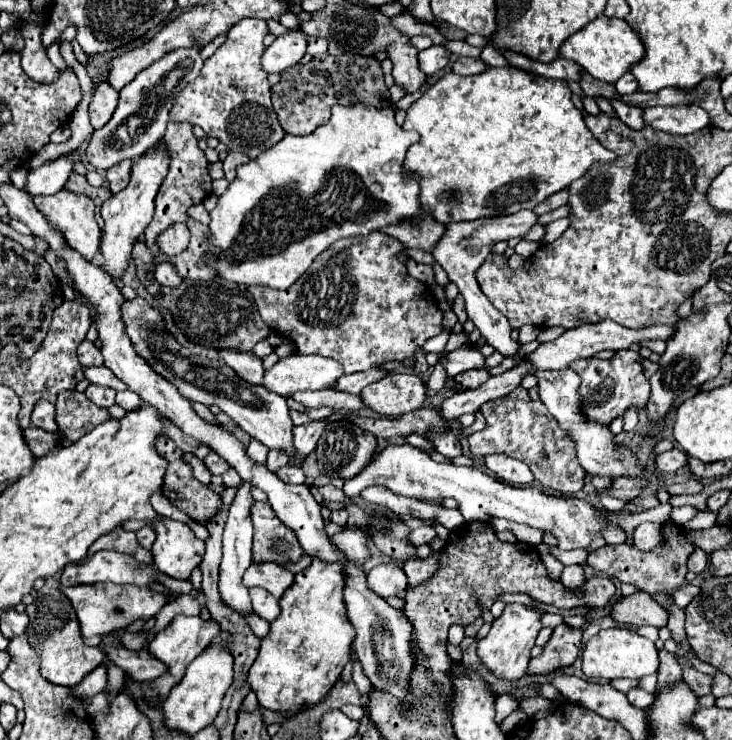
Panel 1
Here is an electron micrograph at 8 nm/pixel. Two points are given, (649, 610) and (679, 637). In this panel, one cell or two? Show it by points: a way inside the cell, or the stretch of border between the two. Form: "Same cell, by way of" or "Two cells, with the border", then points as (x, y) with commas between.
Two cells, with the border (652, 596), (652, 599), (654, 601), (657, 601), (658, 605), (661, 605), (663, 608), (666, 608), (668, 610), (669, 619), (666, 626)

